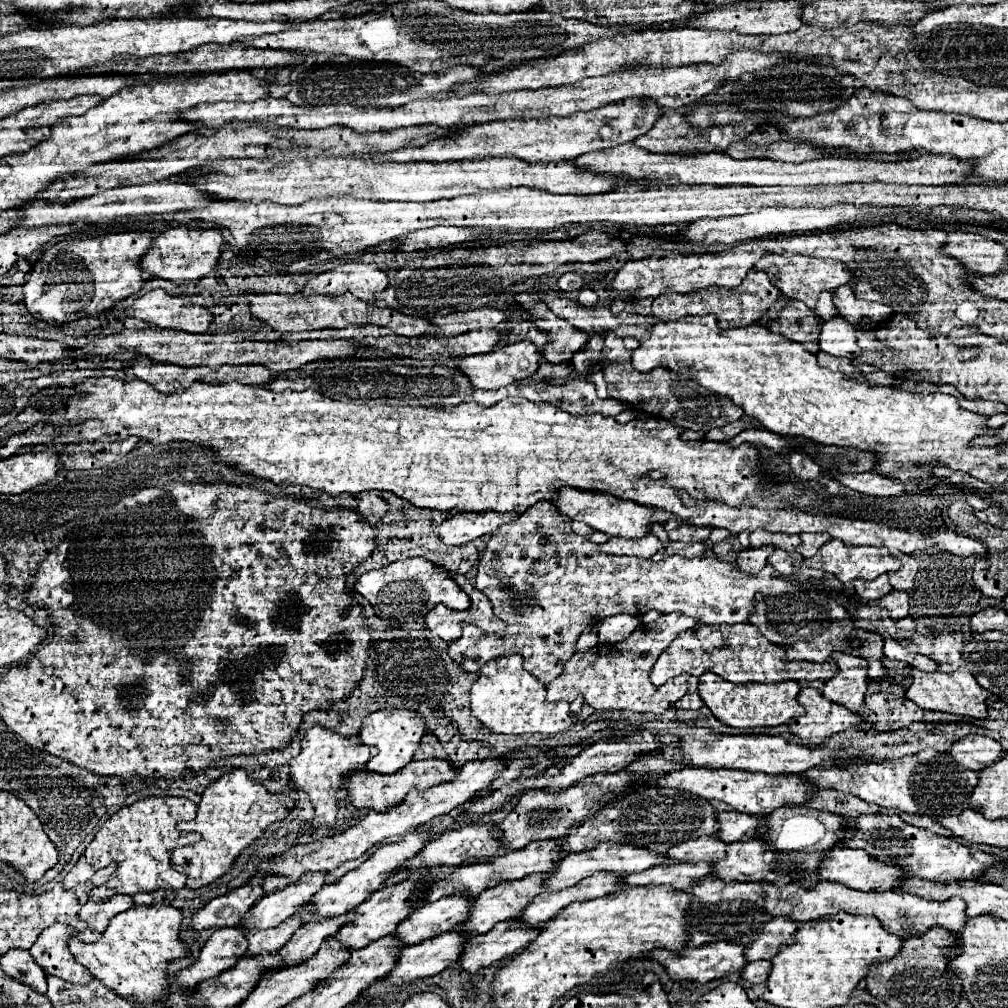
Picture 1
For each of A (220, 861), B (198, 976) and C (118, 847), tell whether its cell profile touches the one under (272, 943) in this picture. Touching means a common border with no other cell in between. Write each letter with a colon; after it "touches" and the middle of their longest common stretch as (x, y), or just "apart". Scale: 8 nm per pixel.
A: apart
B: touches (247, 943)
C: apart

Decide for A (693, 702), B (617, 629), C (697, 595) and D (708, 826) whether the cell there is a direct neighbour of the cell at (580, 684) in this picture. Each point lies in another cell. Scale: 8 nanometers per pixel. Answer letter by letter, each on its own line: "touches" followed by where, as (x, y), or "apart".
A: touches (685, 693)
B: touches (621, 641)
C: touches (681, 614)
D: apart

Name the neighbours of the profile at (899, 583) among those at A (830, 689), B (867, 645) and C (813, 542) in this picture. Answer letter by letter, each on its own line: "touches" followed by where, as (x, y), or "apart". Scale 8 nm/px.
A: apart
B: apart
C: apart

